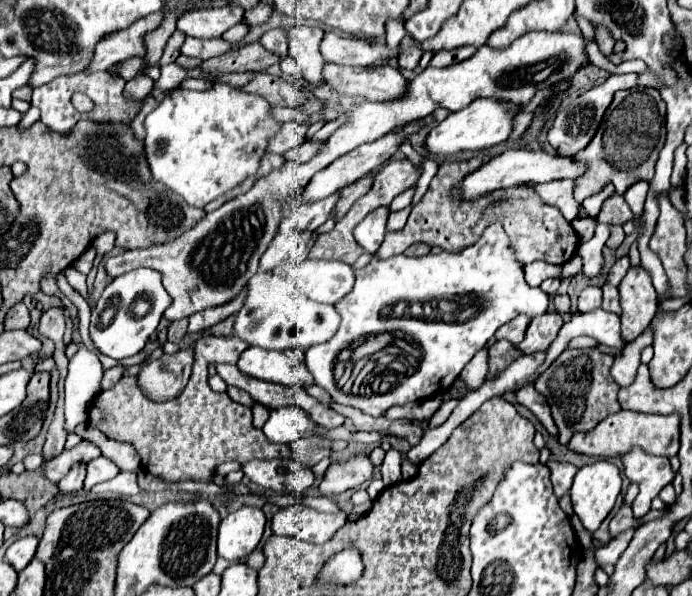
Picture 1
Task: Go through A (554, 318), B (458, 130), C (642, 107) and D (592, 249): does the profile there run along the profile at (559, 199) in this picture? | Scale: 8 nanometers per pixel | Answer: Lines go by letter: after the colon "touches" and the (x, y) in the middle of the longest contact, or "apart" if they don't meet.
A: apart
B: apart
C: touches (573, 193)
D: apart

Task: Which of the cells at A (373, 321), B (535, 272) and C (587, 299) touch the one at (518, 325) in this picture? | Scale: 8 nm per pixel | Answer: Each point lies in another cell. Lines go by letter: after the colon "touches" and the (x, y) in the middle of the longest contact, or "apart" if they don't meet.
A: touches (510, 320)
B: apart
C: apart

